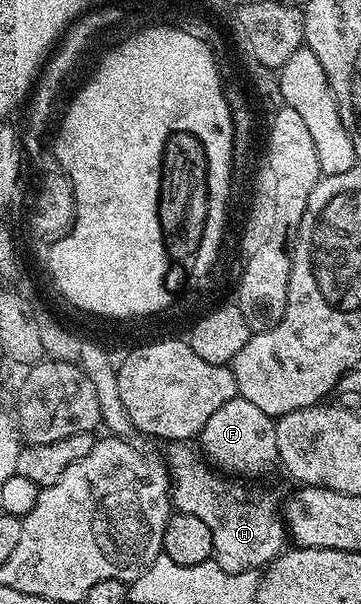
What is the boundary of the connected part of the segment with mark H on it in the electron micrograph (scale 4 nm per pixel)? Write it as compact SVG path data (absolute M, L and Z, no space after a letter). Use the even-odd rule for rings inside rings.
M176 441L165 446L164 461L170 474L173 508L180 513L196 515L196 519L200 519L206 524L208 531L212 531L213 560L217 561L220 567L224 567L224 571L242 573L245 569L261 570L283 552L287 544L285 541L288 541L288 530L280 512L280 497L278 501L276 494L269 493L266 489L257 489L254 483L215 471L198 453L199 458L194 454L192 446L193 444L185 441Z

